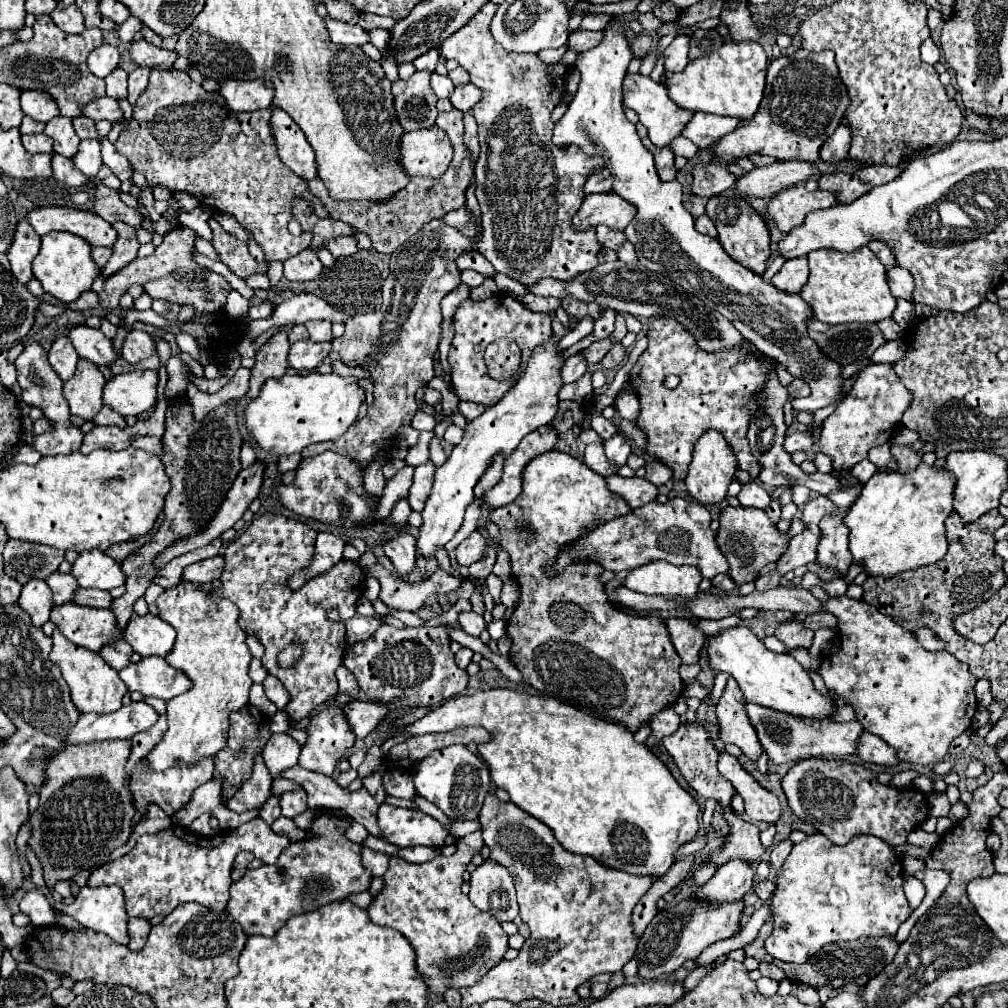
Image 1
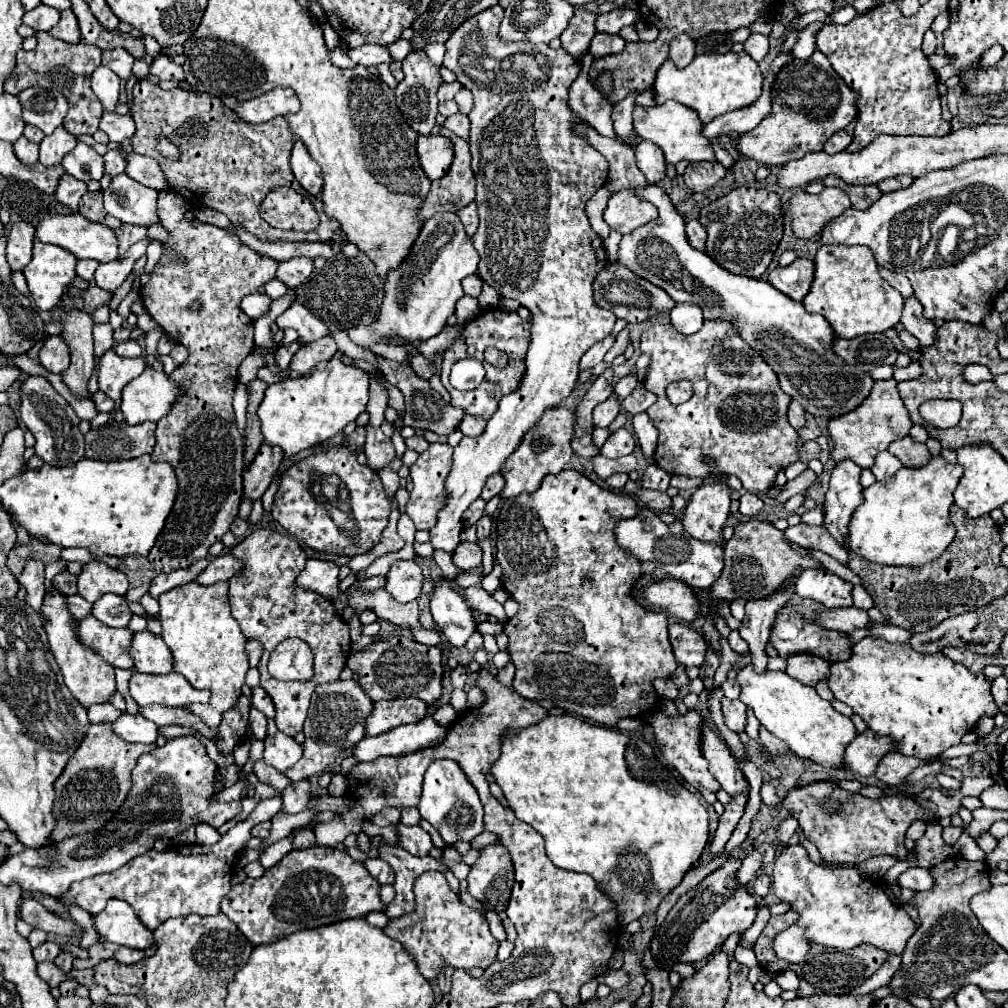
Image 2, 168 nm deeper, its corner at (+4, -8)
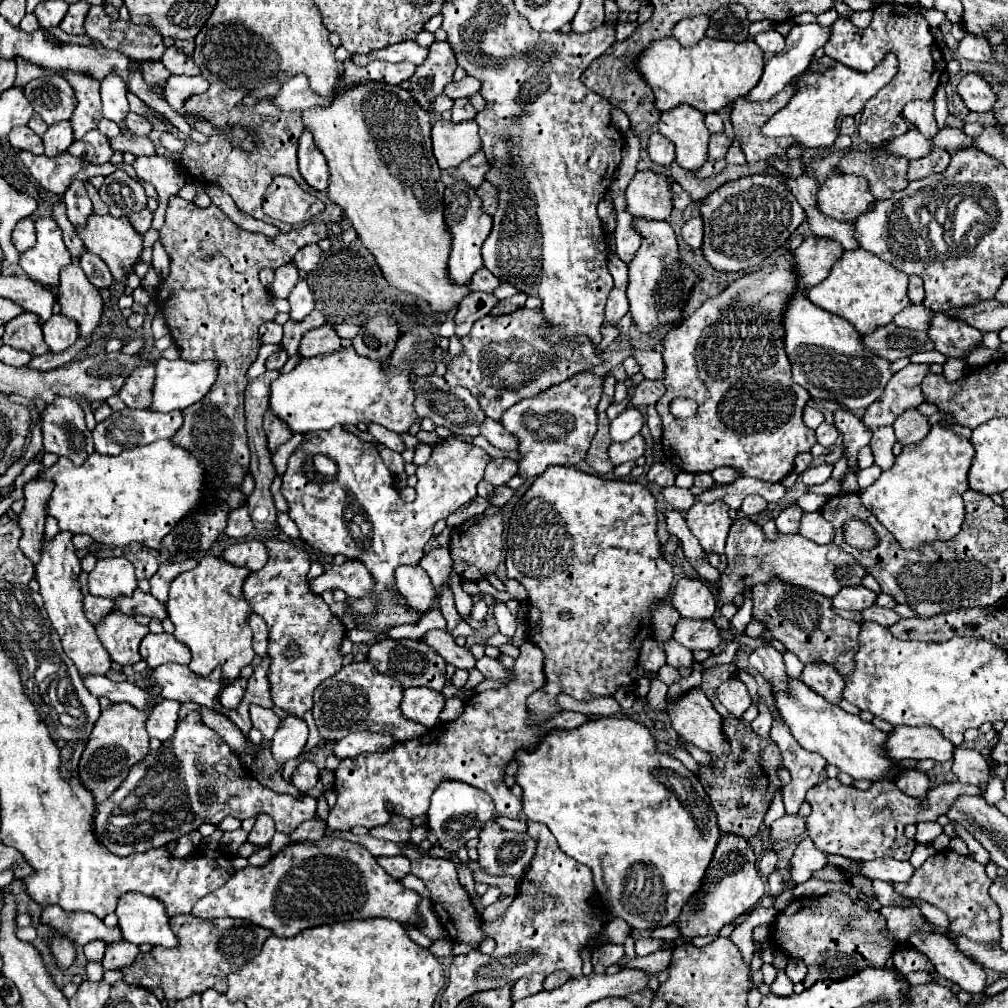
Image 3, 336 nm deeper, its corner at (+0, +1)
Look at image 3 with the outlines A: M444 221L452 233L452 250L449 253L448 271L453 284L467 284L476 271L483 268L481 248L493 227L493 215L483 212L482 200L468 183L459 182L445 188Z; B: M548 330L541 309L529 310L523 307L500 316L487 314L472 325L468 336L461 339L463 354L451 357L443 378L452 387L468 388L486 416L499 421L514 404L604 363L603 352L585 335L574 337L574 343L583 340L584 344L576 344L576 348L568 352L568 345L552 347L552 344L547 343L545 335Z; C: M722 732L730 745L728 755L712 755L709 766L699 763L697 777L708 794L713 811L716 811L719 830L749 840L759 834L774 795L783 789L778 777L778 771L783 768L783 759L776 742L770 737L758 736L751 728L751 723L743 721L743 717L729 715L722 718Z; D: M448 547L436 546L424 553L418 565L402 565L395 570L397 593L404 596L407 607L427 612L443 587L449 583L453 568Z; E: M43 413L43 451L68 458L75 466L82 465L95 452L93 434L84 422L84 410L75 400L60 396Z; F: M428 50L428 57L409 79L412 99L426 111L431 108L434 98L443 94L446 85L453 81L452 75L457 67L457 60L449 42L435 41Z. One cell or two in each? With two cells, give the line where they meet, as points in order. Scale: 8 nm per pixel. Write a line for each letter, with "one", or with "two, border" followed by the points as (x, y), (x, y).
A: one
B: one
C: one
D: two, border (417, 565), (427, 574), (432, 587), (438, 593)
E: one
F: one

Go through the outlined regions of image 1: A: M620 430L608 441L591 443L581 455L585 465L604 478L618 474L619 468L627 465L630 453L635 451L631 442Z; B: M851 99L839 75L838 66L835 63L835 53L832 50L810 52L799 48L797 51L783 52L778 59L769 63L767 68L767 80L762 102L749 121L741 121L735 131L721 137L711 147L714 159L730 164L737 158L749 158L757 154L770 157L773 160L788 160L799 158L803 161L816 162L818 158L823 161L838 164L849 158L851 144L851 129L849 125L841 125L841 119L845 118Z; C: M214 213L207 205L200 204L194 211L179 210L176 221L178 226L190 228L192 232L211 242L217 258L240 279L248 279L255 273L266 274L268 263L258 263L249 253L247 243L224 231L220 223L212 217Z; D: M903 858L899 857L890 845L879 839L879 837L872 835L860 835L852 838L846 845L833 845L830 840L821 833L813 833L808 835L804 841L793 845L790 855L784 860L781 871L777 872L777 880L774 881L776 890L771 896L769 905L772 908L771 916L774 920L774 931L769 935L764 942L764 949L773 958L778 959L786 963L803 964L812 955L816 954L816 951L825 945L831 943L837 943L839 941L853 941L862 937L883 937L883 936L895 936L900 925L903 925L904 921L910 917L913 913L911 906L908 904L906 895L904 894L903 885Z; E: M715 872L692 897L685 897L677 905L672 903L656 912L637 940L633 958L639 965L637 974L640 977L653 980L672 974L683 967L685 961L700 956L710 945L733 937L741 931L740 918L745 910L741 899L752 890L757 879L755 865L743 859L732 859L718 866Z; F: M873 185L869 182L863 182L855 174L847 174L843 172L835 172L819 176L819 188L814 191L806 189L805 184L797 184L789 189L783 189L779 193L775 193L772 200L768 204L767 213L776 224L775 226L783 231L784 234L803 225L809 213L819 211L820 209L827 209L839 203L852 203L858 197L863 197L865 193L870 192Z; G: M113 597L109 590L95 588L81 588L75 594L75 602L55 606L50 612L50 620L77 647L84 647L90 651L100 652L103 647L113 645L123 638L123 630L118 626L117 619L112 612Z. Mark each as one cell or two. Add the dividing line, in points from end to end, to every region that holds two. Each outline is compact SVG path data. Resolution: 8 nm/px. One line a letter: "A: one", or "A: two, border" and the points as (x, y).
A: two, border (603, 443), (605, 455), (619, 467)
B: two, border (840, 124), (820, 146), (818, 152), (820, 157)
C: two, border (212, 217), (207, 221), (211, 231), (211, 241)
D: one
E: two, border (692, 896), (703, 899), (708, 903), (717, 904), (736, 899), (740, 900)
F: two, border (819, 188), (833, 191), (837, 203)
G: two, border (75, 602), (81, 605), (110, 610)

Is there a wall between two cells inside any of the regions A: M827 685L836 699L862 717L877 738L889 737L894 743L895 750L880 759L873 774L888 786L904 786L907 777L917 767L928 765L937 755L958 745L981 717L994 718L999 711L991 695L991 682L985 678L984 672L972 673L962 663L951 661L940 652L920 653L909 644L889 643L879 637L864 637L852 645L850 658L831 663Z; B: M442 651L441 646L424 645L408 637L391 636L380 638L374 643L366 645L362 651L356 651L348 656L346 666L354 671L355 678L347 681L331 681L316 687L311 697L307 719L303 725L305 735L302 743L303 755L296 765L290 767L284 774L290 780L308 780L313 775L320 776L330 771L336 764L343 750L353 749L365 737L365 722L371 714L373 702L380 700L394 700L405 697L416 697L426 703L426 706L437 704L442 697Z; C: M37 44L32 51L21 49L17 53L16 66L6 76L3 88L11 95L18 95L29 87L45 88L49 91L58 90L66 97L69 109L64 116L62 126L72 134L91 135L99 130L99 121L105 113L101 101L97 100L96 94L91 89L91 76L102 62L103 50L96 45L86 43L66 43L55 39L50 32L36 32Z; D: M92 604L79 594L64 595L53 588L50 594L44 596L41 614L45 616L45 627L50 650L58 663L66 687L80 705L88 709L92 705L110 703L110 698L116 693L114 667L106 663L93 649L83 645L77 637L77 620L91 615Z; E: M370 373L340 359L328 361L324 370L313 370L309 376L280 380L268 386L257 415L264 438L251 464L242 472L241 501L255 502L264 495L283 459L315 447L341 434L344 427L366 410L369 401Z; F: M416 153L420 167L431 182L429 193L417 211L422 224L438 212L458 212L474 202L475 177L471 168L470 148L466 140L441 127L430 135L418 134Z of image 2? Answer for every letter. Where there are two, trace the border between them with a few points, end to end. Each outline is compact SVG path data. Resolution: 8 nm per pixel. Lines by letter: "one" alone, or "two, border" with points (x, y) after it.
A: two, border (895, 749), (897, 752), (917, 758), (930, 757), (933, 759)
B: two, border (354, 679), (363, 688), (367, 697), (372, 702)
C: one
D: two, border (65, 595), (64, 600), (67, 611), (76, 620)
E: two, border (263, 443), (266, 442), (271, 446), (275, 445), (282, 452), (283, 458)
F: two, border (436, 132), (445, 136), (452, 143), (453, 152), (448, 170), (443, 176), (431, 182)

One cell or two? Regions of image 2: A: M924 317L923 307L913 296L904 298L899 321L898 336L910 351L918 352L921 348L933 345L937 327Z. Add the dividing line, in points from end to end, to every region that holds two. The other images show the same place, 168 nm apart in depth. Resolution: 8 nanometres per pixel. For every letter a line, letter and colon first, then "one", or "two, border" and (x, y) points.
A: two, border (900, 326), (905, 328), (921, 347)

